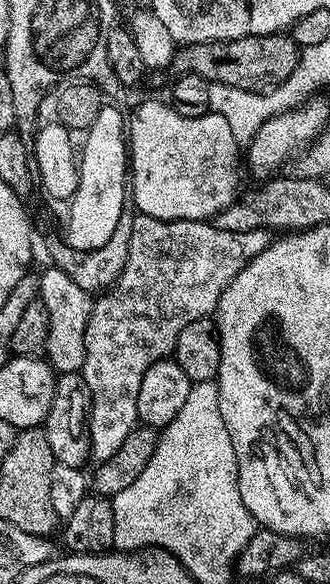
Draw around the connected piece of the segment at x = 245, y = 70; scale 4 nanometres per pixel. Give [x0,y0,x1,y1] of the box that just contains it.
[172,32,300,92]

